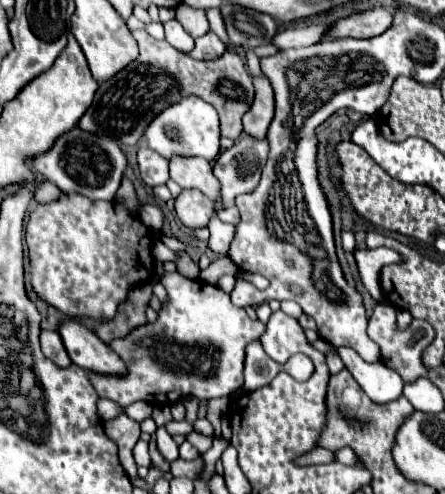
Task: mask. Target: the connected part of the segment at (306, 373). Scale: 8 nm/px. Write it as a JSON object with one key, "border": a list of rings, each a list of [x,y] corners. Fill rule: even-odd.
{"border":[[[301,353],[292,356],[288,361],[293,361],[293,376],[296,380],[305,381],[314,371],[312,361]]]}

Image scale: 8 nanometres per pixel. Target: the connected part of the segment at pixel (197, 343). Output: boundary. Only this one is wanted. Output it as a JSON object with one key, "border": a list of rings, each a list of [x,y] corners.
{"border":[[[155,261],[155,272],[160,276],[160,282],[168,293],[168,303],[162,305],[158,313],[158,321],[146,323],[134,329],[124,339],[114,339],[110,347],[122,357],[128,367],[128,375],[124,377],[106,377],[90,373],[90,381],[100,397],[116,401],[118,405],[126,407],[134,401],[146,401],[150,405],[172,405],[180,397],[198,397],[200,401],[208,401],[214,397],[228,397],[234,389],[244,385],[244,349],[250,341],[258,339],[264,333],[264,325],[260,321],[252,321],[244,309],[234,307],[230,295],[224,293],[220,287],[208,285],[198,279],[182,277],[177,272],[166,273],[163,264]]]}

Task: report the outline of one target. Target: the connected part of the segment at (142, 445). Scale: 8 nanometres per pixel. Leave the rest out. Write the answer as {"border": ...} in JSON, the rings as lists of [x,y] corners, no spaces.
{"border":[[[139,439],[132,453],[134,453],[134,461],[136,461],[136,464],[138,466],[146,467],[146,469],[150,469],[150,465],[152,465],[152,461],[150,461],[148,442]]]}

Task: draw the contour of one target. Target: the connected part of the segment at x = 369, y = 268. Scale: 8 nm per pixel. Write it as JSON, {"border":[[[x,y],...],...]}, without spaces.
{"border":[[[388,247],[378,249],[354,249],[354,257],[360,269],[360,279],[364,287],[376,301],[382,301],[382,289],[378,285],[378,273],[390,263],[400,263],[400,255]]]}

